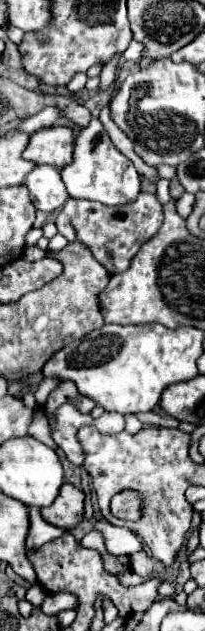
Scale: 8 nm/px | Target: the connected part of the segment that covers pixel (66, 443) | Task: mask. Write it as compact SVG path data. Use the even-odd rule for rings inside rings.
M62 405L56 409L56 425L52 427L52 439L66 453L68 461L74 465L82 465L86 453L78 443L78 431L84 425L92 425L92 417L80 413L74 405Z

